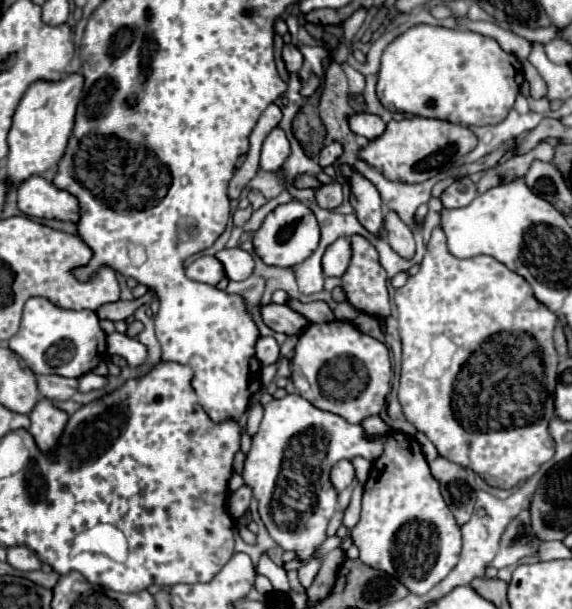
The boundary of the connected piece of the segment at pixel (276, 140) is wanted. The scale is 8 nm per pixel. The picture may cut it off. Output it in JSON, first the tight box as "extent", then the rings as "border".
{"extent":[261,128,291,172],"border":[[[281,128],[271,130],[271,134],[265,138],[263,148],[261,148],[261,168],[275,172],[283,166],[283,162],[287,160],[291,148],[289,142],[285,138],[285,132]]]}

